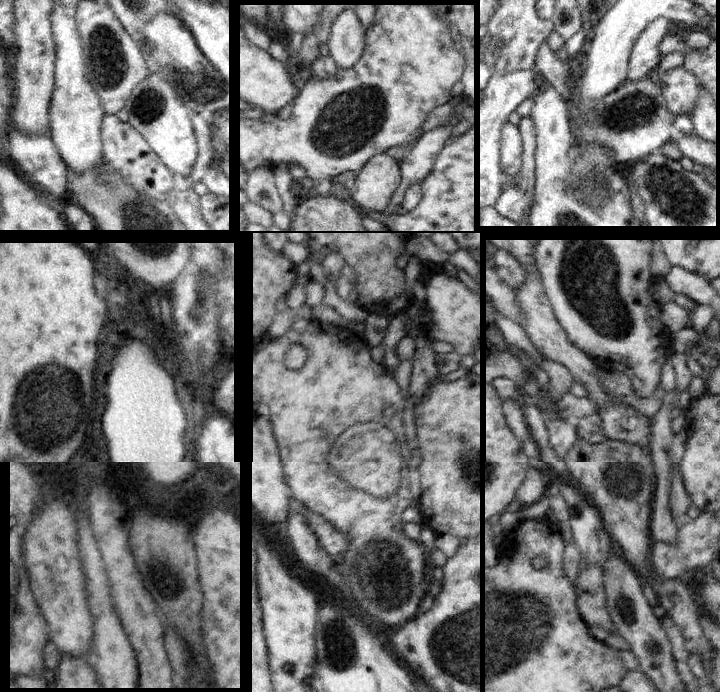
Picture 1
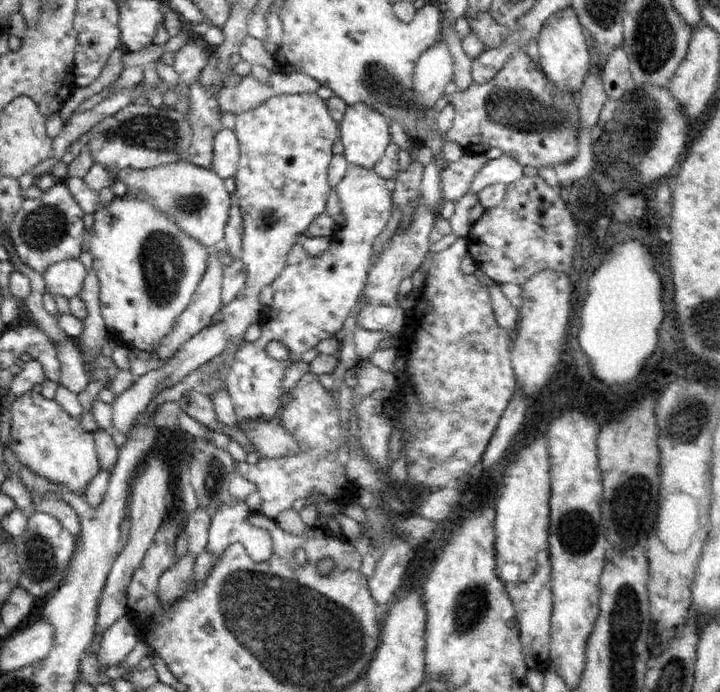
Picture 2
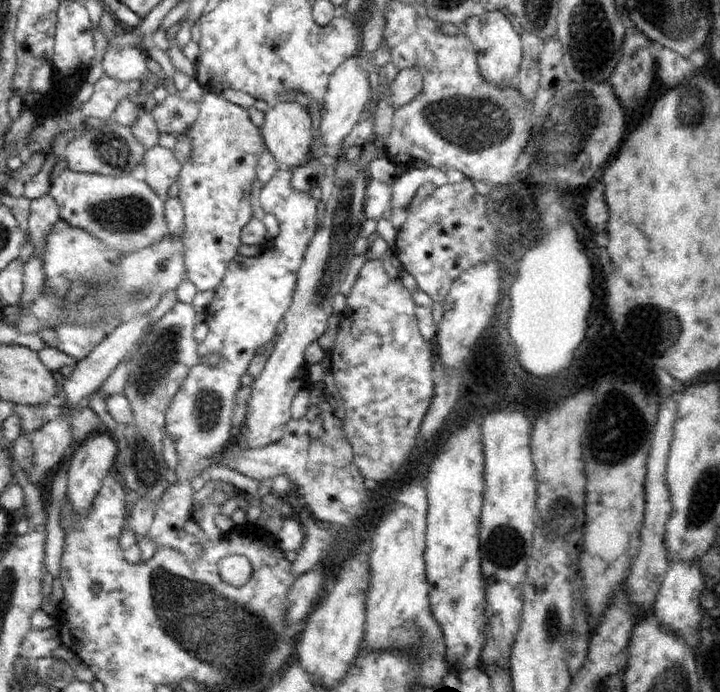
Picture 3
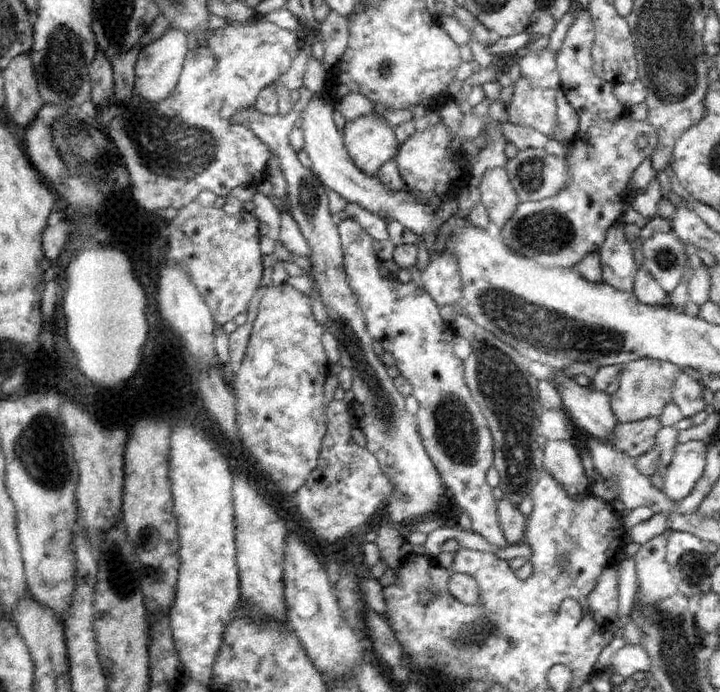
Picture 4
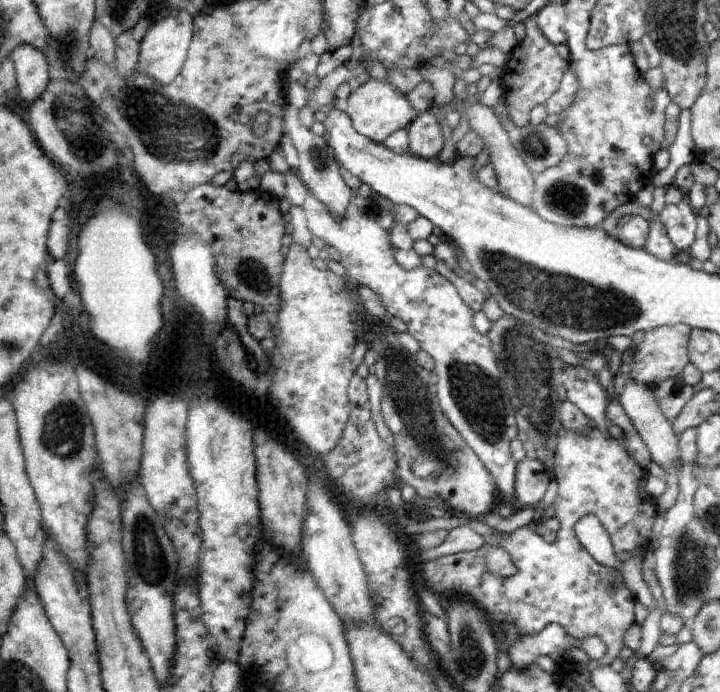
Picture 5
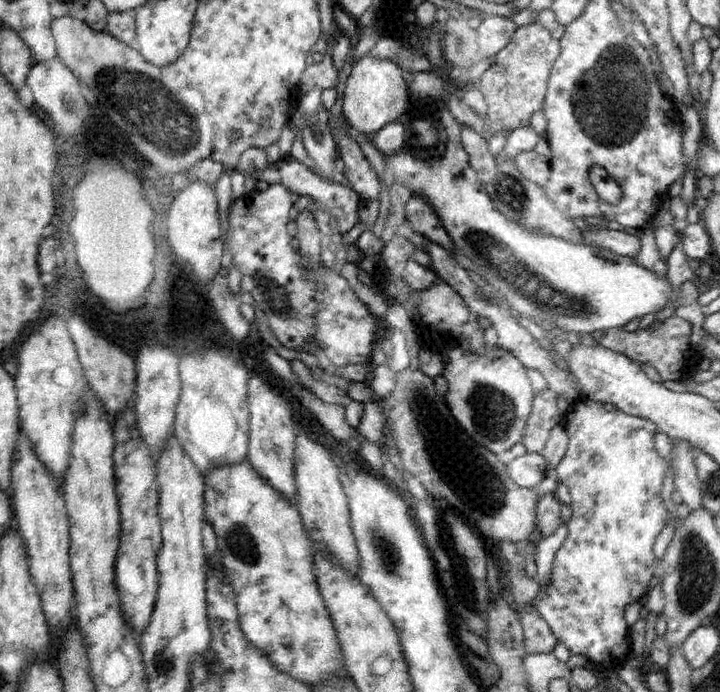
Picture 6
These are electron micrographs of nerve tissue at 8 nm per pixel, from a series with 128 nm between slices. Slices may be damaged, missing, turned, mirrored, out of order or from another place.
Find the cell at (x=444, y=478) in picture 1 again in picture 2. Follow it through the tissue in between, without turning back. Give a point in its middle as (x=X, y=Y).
(x=310, y=419)

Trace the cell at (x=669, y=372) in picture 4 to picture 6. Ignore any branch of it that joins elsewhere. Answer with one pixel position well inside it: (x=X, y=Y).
(x=663, y=346)

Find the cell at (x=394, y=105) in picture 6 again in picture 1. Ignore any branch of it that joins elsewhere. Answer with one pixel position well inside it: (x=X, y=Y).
(x=375, y=186)

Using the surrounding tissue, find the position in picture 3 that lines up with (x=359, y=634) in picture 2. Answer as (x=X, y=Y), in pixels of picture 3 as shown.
(x=292, y=642)

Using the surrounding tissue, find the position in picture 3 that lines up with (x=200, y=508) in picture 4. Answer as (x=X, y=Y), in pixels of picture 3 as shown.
(x=459, y=481)

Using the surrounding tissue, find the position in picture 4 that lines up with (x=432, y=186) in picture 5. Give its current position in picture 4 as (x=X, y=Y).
(x=421, y=211)

